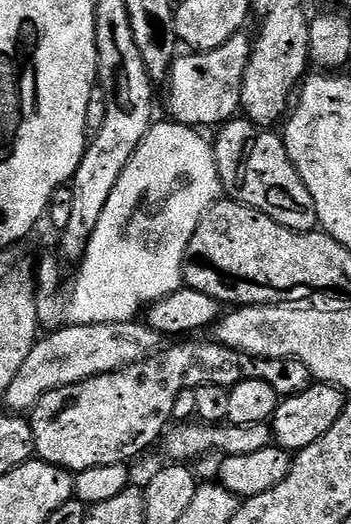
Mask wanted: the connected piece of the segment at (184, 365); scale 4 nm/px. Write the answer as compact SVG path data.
M199 339L166 344L133 365L59 387L40 397L31 410L36 456L74 475L87 471L87 467L132 462L132 457L139 456L156 441L158 444L159 438L170 428L173 404L187 387L186 383L213 381L232 387L258 377L271 383L279 395L298 393L311 384L307 367L298 361L287 357L248 357L212 339L195 340Z

